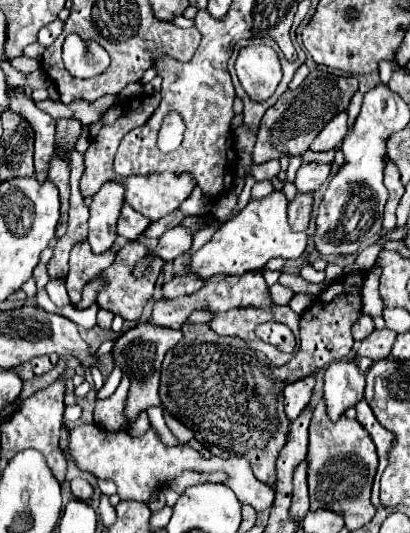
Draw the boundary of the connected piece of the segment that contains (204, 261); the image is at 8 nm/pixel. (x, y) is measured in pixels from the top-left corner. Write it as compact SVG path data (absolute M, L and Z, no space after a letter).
M274 191L266 199L250 199L250 203L226 223L218 227L212 239L200 247L188 263L188 271L198 279L208 279L216 273L222 275L244 275L248 271L258 271L272 257L296 259L306 249L306 233L294 233L288 225L288 201L282 191Z

